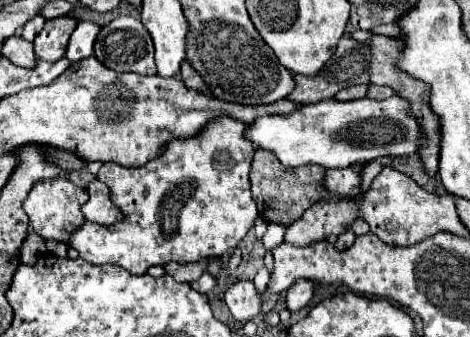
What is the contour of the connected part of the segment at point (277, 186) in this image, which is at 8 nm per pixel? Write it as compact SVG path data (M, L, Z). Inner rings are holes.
M256 150L252 168L250 168L250 182L252 182L252 196L254 196L254 202L258 204L260 218L268 224L290 226L314 202L334 200L334 198L352 198L352 196L330 194L330 190L326 190L326 186L322 186L324 174L326 174L326 170L322 166L298 166L298 168L286 170L278 162L278 158L274 158L274 154L270 154L266 150ZM288 172L292 172L292 174L288 174Z

